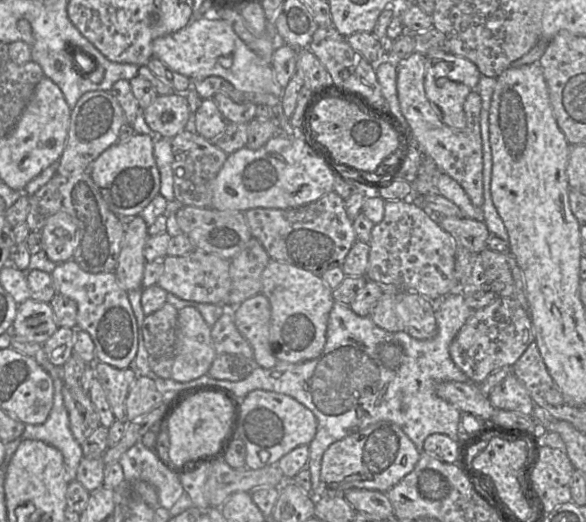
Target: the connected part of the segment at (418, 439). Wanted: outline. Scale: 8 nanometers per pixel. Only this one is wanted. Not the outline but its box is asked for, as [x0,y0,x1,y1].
[130,293,473,497]

